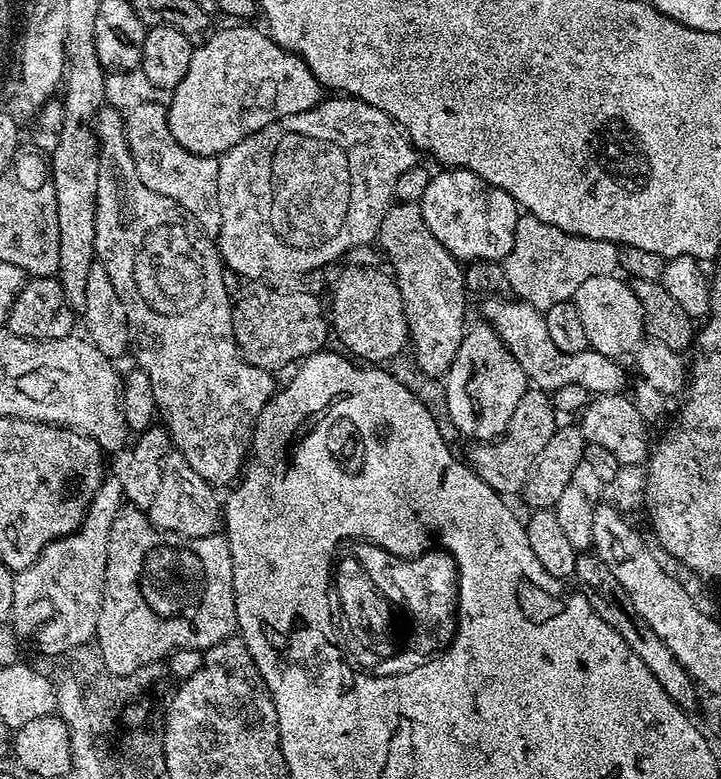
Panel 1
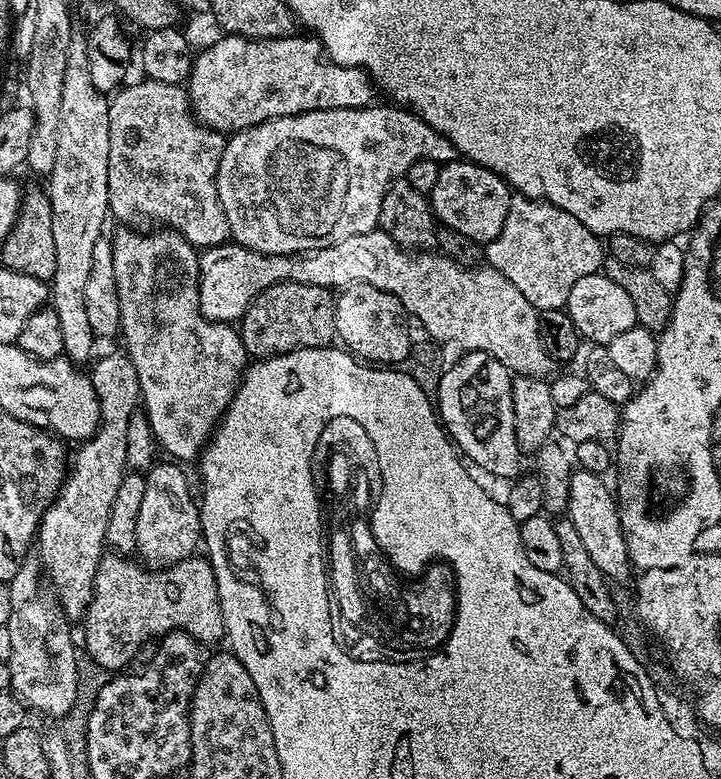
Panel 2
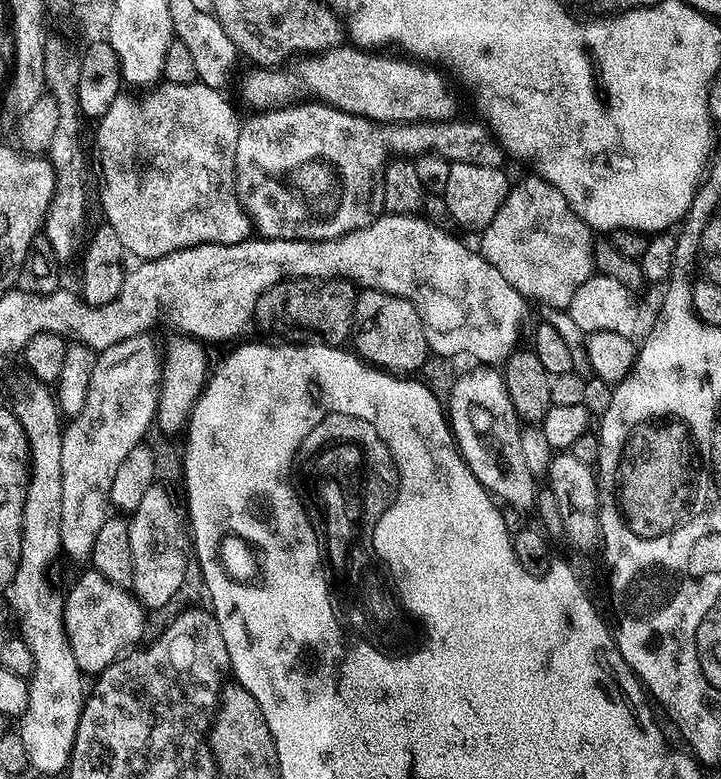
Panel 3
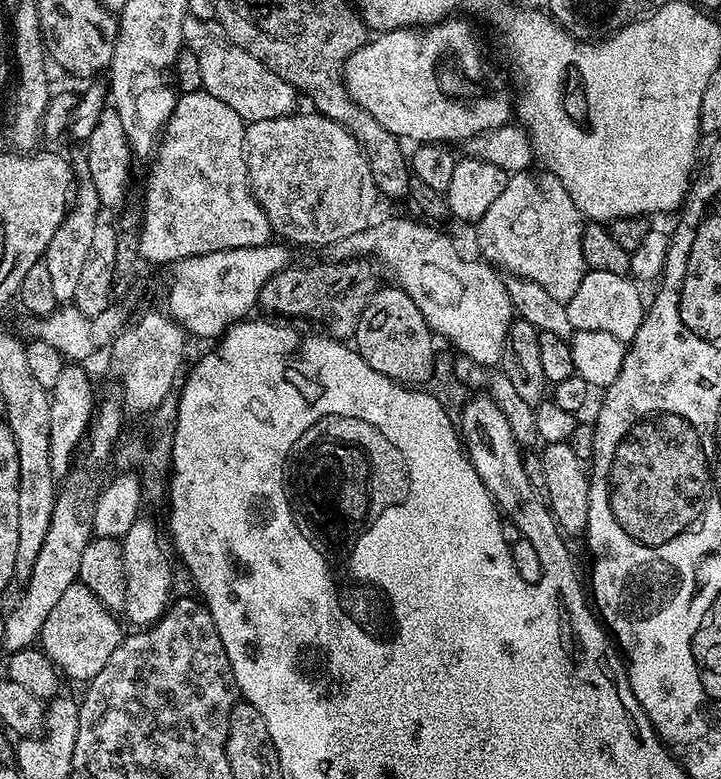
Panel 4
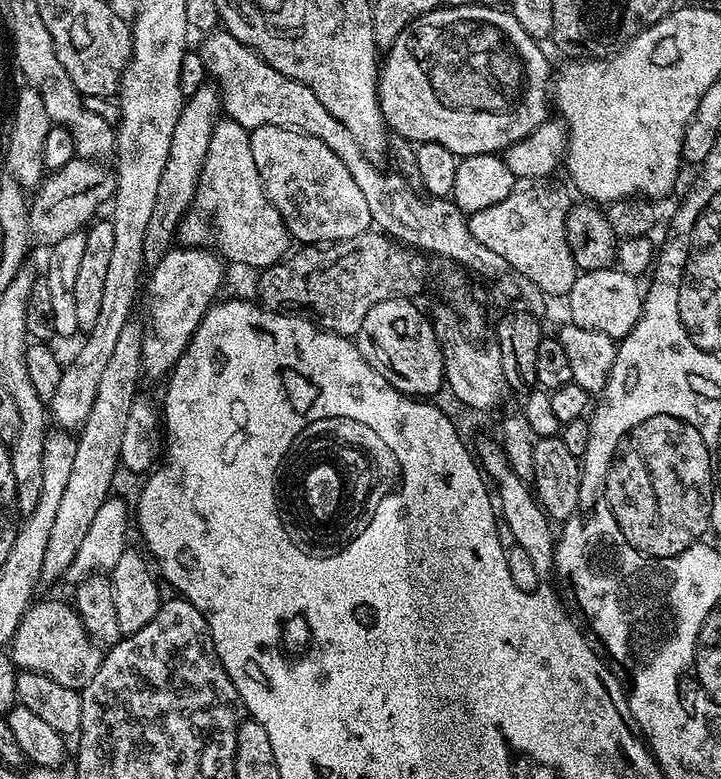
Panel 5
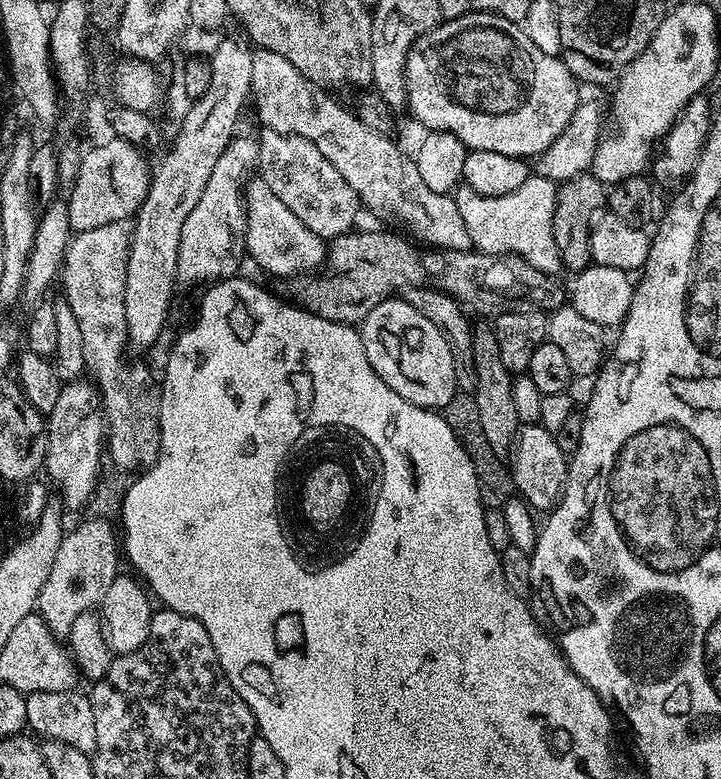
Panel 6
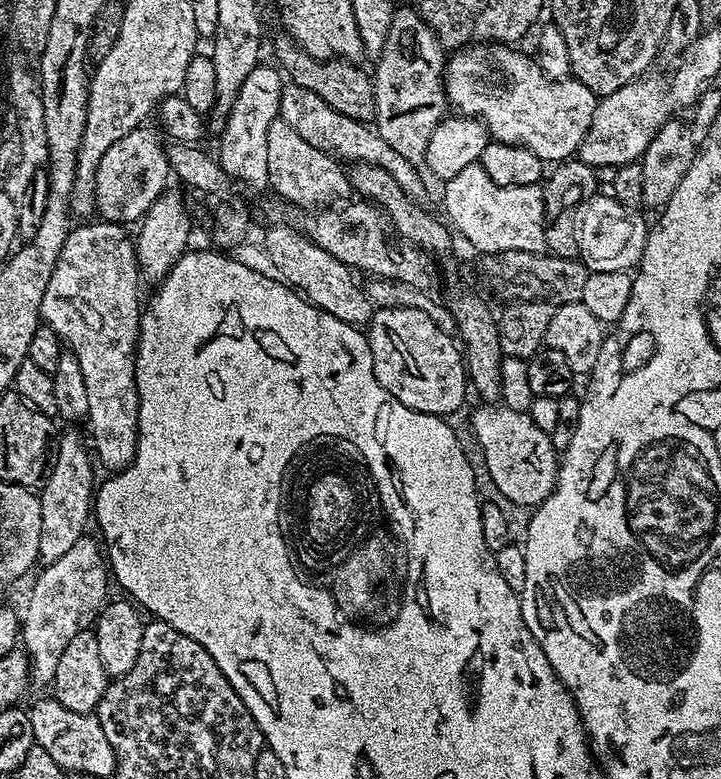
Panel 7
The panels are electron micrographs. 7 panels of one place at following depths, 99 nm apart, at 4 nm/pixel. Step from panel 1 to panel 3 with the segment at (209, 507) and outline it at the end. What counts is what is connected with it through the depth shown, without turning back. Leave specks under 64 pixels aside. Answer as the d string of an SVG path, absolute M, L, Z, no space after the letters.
M154 483L146 490L145 497L131 513L128 523L130 552L133 555L133 593L147 609L166 605L181 588L188 570L192 552L191 535L188 533L183 511L176 506L171 494Z

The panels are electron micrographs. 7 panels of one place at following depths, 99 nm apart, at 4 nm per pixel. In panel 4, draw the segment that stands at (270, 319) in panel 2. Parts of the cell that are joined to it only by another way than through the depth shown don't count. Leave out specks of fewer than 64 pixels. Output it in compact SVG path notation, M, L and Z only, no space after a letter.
M364 258L327 263L312 264L309 268L289 266L274 274L274 278L262 286L259 311L269 312L264 314L277 321L291 322L308 334L323 334L330 340L341 342L351 341L356 334L358 318L362 318L366 302L370 302L378 287L377 269Z

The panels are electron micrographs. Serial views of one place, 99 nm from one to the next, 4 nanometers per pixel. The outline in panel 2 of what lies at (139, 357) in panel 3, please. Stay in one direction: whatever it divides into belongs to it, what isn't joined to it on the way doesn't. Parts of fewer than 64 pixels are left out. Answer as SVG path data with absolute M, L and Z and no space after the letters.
M127 355L104 356L98 360L91 365L90 377L100 403L100 426L77 447L80 449L76 453L71 453L70 471L64 477L64 485L44 511L38 529L38 559L43 575L72 622L83 617L92 601L98 562L106 552L104 539L106 522L110 522L110 506L114 506L114 494L118 494L118 486L122 486L128 468L128 420L141 403L138 374Z

